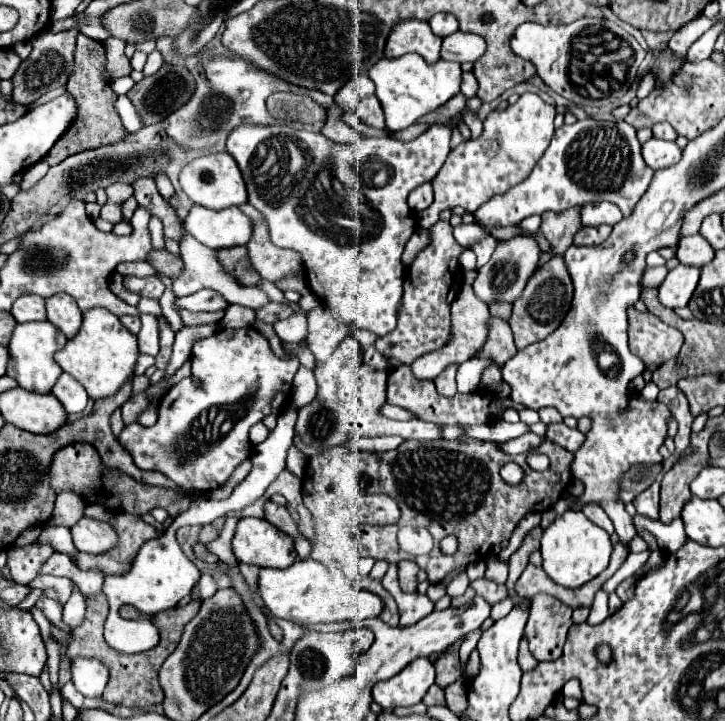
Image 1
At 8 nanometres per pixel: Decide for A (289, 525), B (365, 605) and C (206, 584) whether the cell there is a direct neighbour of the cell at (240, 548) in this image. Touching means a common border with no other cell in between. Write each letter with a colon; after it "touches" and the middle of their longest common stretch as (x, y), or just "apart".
A: touches (278, 528)
B: touches (279, 568)
C: apart

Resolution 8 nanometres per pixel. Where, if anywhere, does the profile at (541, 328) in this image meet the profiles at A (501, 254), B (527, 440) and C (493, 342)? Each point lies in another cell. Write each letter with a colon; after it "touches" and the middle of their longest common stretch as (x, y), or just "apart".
A: touches (525, 285)
B: apart
C: touches (512, 334)

